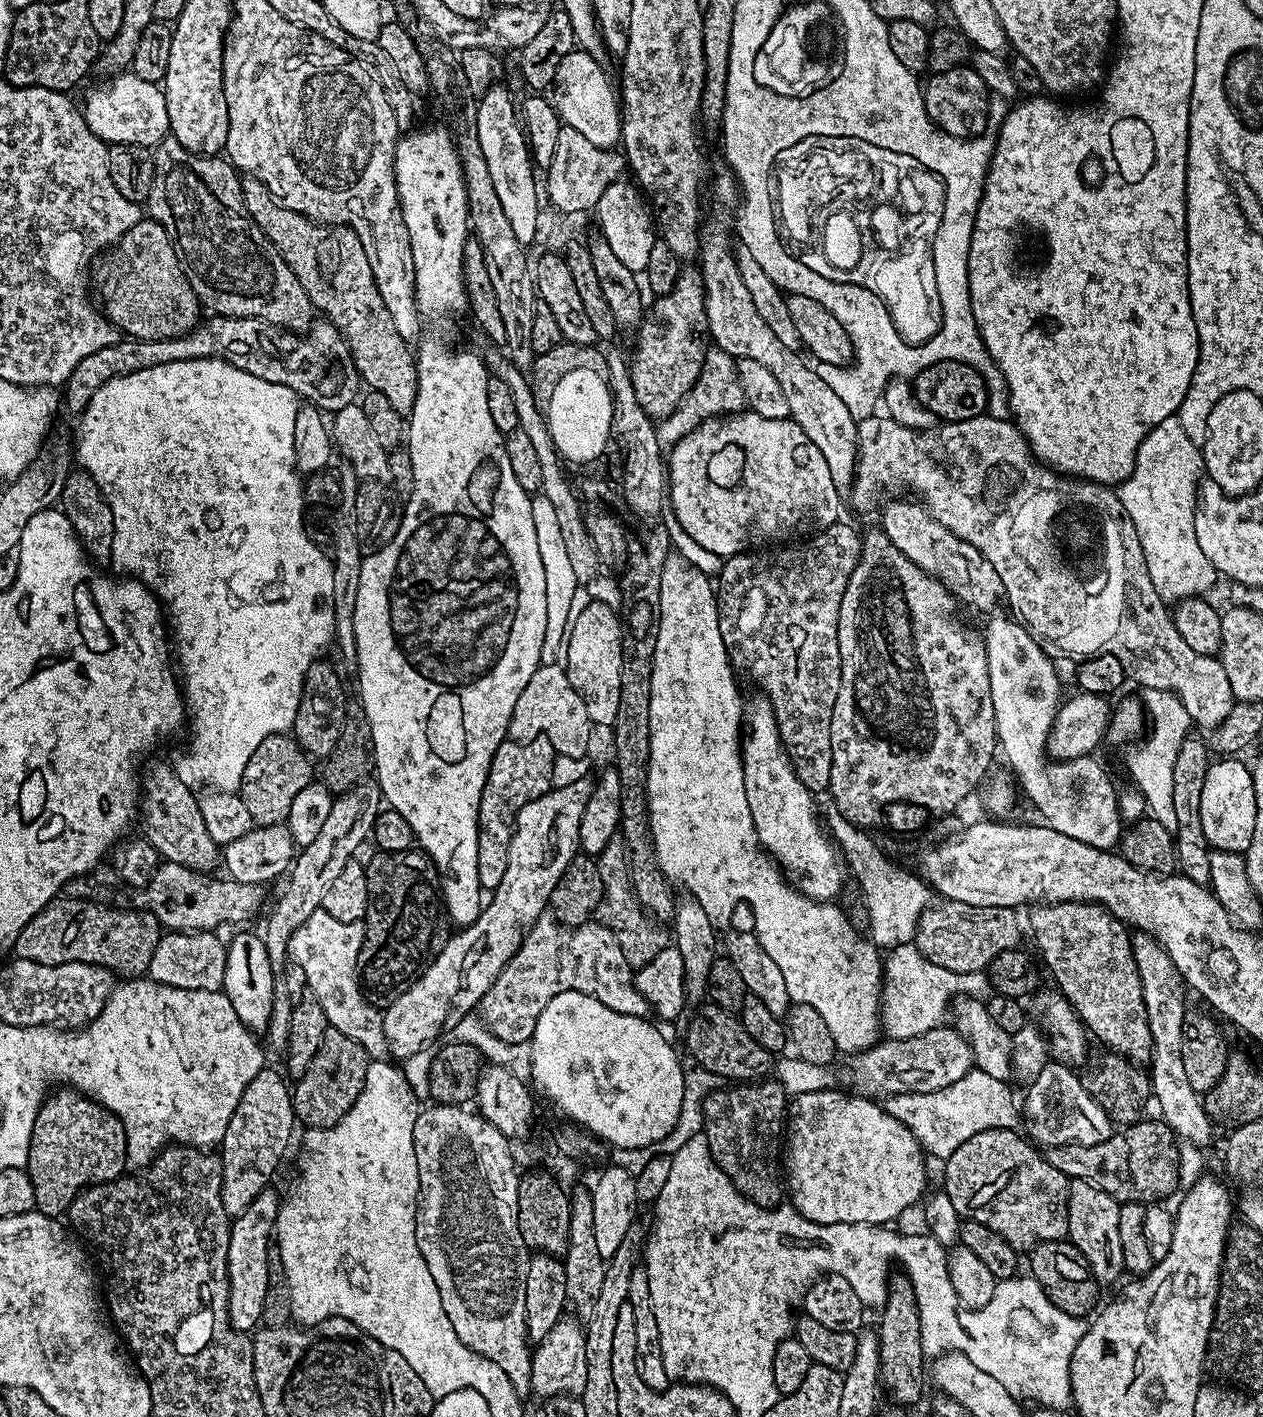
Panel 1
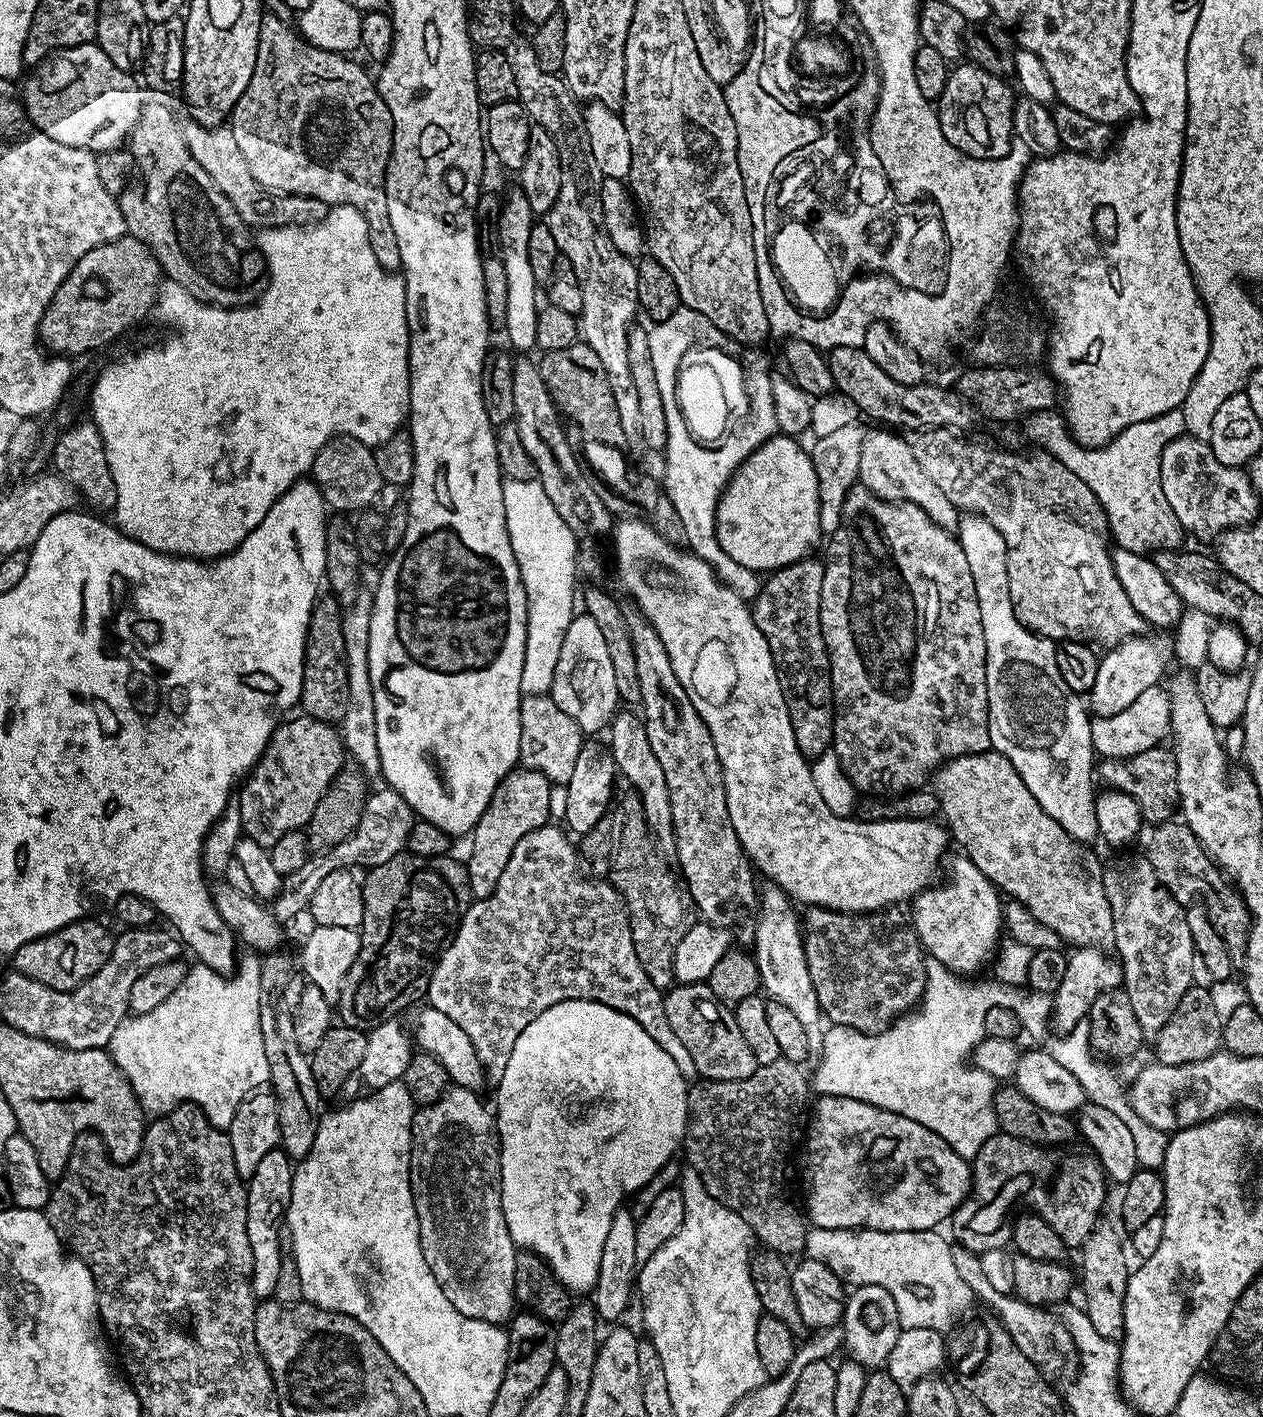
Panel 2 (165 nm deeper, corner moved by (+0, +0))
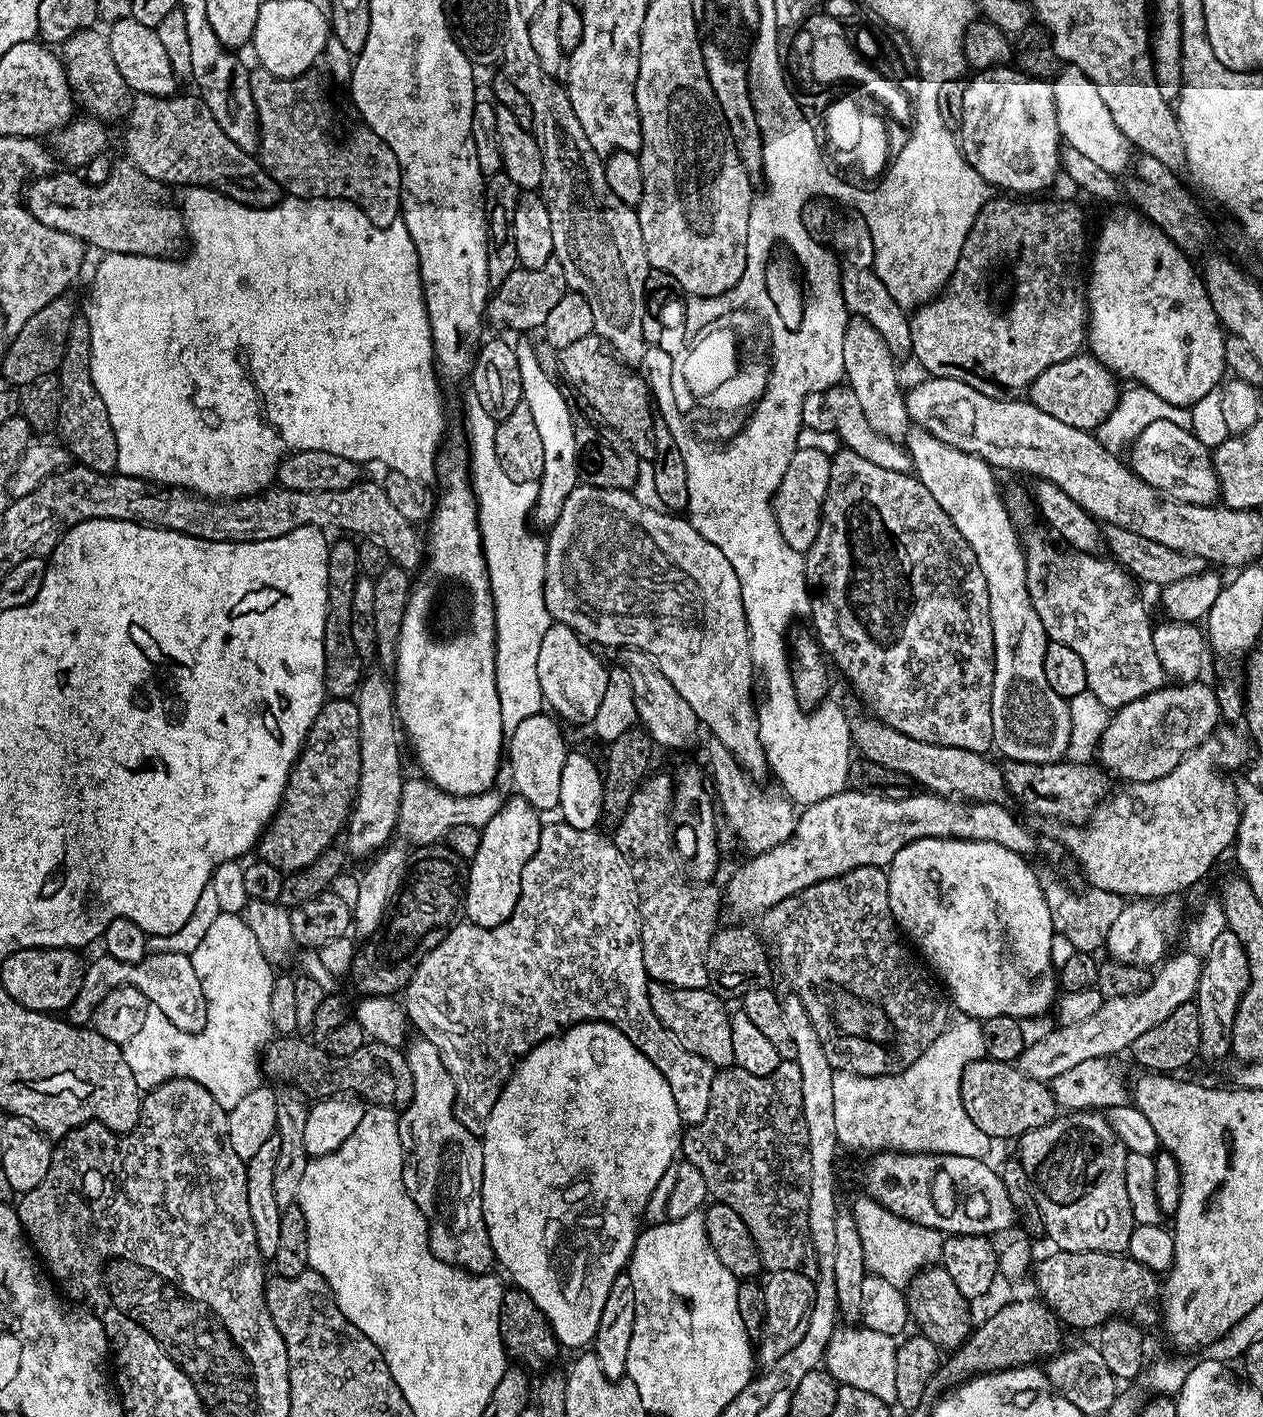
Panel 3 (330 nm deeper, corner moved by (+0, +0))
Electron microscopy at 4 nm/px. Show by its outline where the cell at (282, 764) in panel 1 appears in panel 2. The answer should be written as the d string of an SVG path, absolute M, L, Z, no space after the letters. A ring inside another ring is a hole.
M299 715L285 719L276 727L266 750L260 755L260 760L248 773L239 789L239 792L241 791L240 797L238 797L239 827L244 827L243 835L247 839L258 842L266 849L271 848L274 842L278 842L278 838L282 838L282 834L307 829L319 799L334 782L335 776L346 767L344 739L341 738L339 731L333 725L316 720L313 716Z

